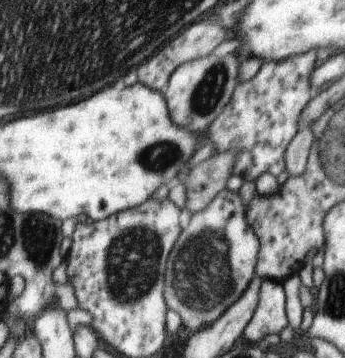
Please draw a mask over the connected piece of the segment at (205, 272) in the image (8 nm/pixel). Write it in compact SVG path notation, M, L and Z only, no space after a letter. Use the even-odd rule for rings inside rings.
M230 189L219 192L205 210L188 216L185 230L181 232L179 238L181 240L177 240L176 247L173 248L167 263L165 300L173 304L173 310L177 310L183 326L192 334L215 323L248 290L259 262L260 238L248 220L247 208L241 200L240 192Z

